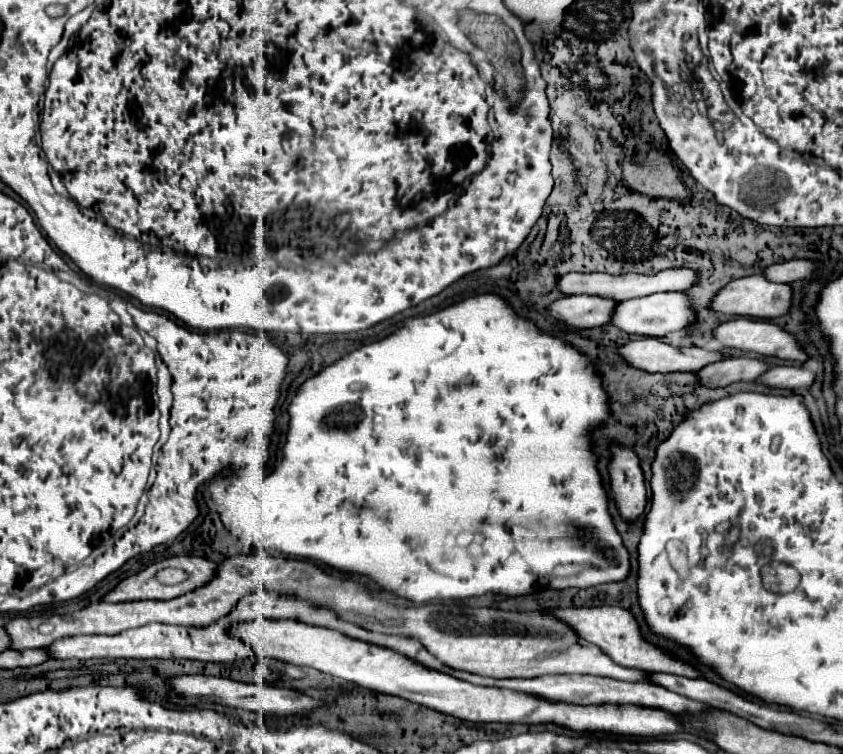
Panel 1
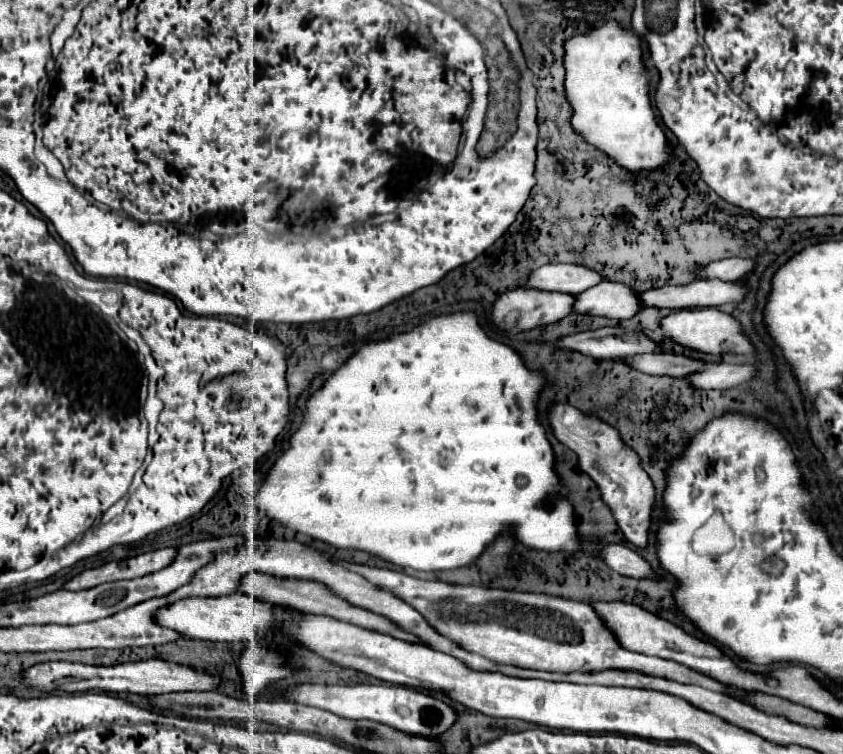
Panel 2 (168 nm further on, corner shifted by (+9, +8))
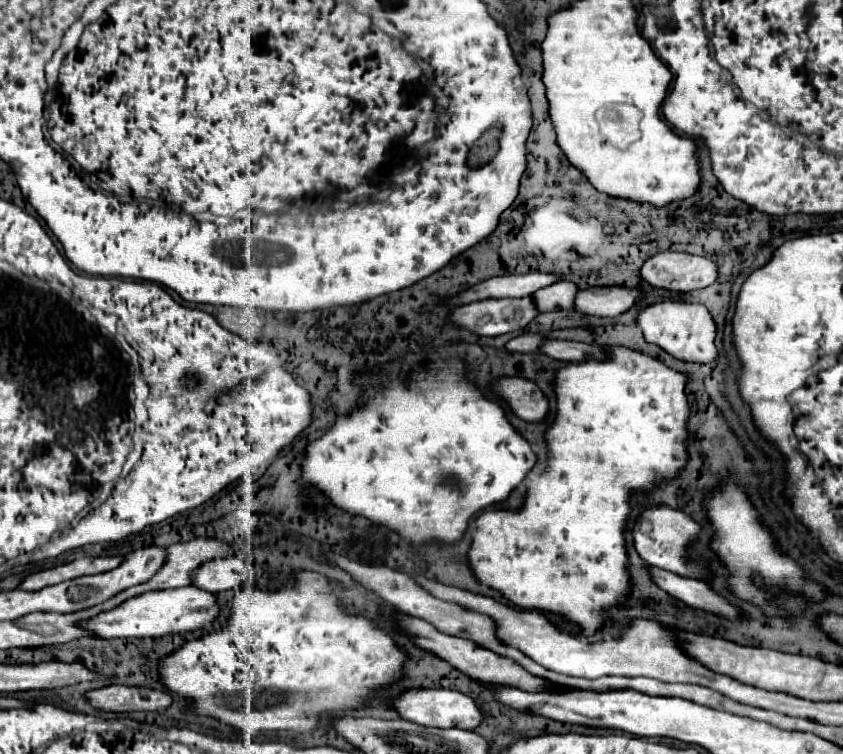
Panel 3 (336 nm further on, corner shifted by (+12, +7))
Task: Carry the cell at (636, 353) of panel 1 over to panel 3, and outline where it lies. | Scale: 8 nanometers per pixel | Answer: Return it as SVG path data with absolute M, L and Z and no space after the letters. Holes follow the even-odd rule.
M524 333L524 335L518 335L518 337L512 337L506 345L504 345L504 349L506 351L510 351L510 353L532 353L532 351L536 351L538 353L538 347L544 343L544 335L528 335L528 333Z

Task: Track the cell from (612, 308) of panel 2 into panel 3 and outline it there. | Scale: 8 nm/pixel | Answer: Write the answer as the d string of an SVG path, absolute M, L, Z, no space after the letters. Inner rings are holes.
M558 281L542 291L534 291L532 299L538 311L554 311L554 309L568 309L574 305L576 285L570 281Z

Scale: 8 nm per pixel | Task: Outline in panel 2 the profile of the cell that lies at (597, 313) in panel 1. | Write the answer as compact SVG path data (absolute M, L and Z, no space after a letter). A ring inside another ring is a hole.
M517 288L517 290L505 292L497 298L497 302L493 306L493 322L505 330L511 330L511 328L531 330L535 326L553 324L553 322L563 320L565 316L569 316L573 312L573 302L575 302L575 296L569 296L569 294L543 292L543 290L533 290L533 288Z

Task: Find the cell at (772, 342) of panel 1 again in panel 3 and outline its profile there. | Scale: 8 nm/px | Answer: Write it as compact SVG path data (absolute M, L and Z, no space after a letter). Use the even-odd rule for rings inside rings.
M686 301L652 303L652 305L638 311L636 325L642 329L642 333L646 333L648 343L660 345L666 353L670 353L676 359L710 363L718 357L718 351L716 351L716 345L714 345L716 325L710 317L710 311L704 305L686 303Z

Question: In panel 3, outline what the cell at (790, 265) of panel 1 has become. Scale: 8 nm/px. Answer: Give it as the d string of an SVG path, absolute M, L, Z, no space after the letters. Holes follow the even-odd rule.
M662 251L644 261L640 267L640 277L652 287L686 293L712 285L718 271L706 257L680 251Z

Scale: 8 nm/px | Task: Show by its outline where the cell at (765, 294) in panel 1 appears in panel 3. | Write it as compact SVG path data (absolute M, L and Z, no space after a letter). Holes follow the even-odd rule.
M616 285L588 287L588 289L578 289L572 309L584 315L616 317L628 311L638 297L640 297L638 289L626 289ZM588 311L596 311L596 313L588 313Z

